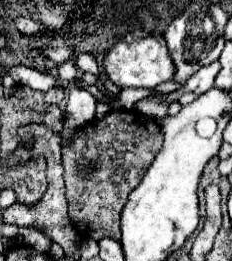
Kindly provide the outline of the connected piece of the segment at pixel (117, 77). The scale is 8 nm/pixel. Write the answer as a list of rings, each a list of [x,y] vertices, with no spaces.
[[[136,28],[134,32],[126,34],[120,42],[116,42],[110,52],[106,54],[104,68],[108,72],[108,78],[118,88],[156,88],[158,84],[172,80],[176,66],[168,54],[166,42],[162,36],[154,36],[150,32],[144,32],[142,28]]]

